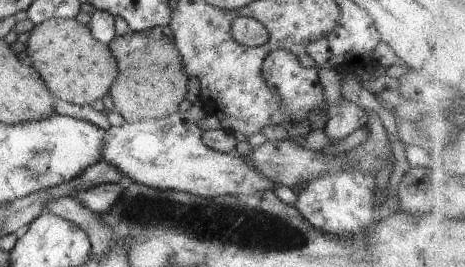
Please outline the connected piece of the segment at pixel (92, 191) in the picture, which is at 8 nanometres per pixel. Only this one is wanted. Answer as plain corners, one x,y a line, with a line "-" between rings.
97,184
85,190
77,190
71,197
77,198
79,204
83,204
85,208
89,208
93,212
105,214
107,210
111,210
117,204
117,198
121,198
121,194
125,192
125,184

